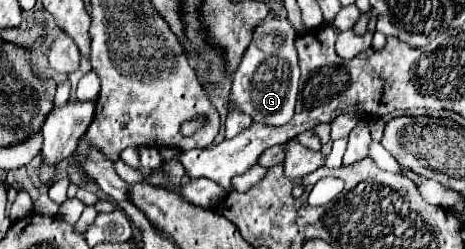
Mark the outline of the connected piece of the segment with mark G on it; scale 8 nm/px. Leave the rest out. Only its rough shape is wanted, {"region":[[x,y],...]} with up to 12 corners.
{"region":[[264,20],[234,72],[230,100],[282,126],[298,92],[296,32]]}

